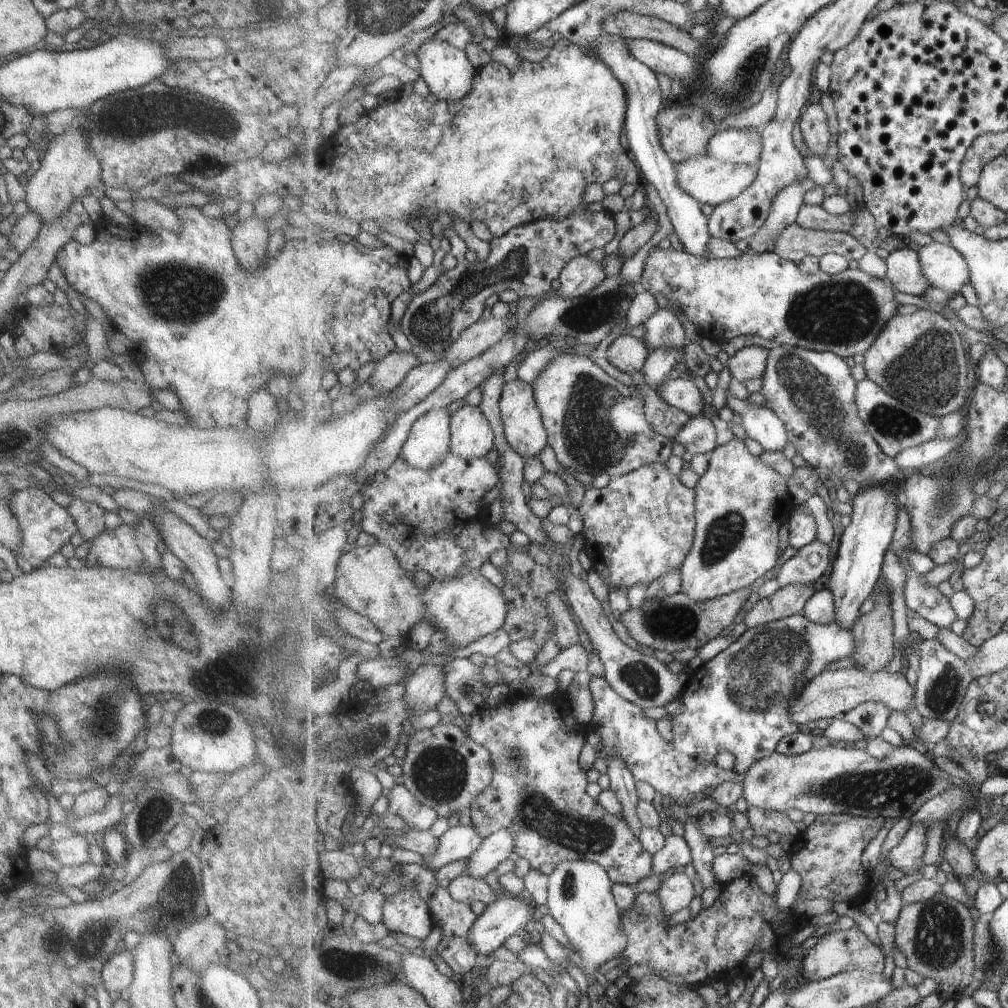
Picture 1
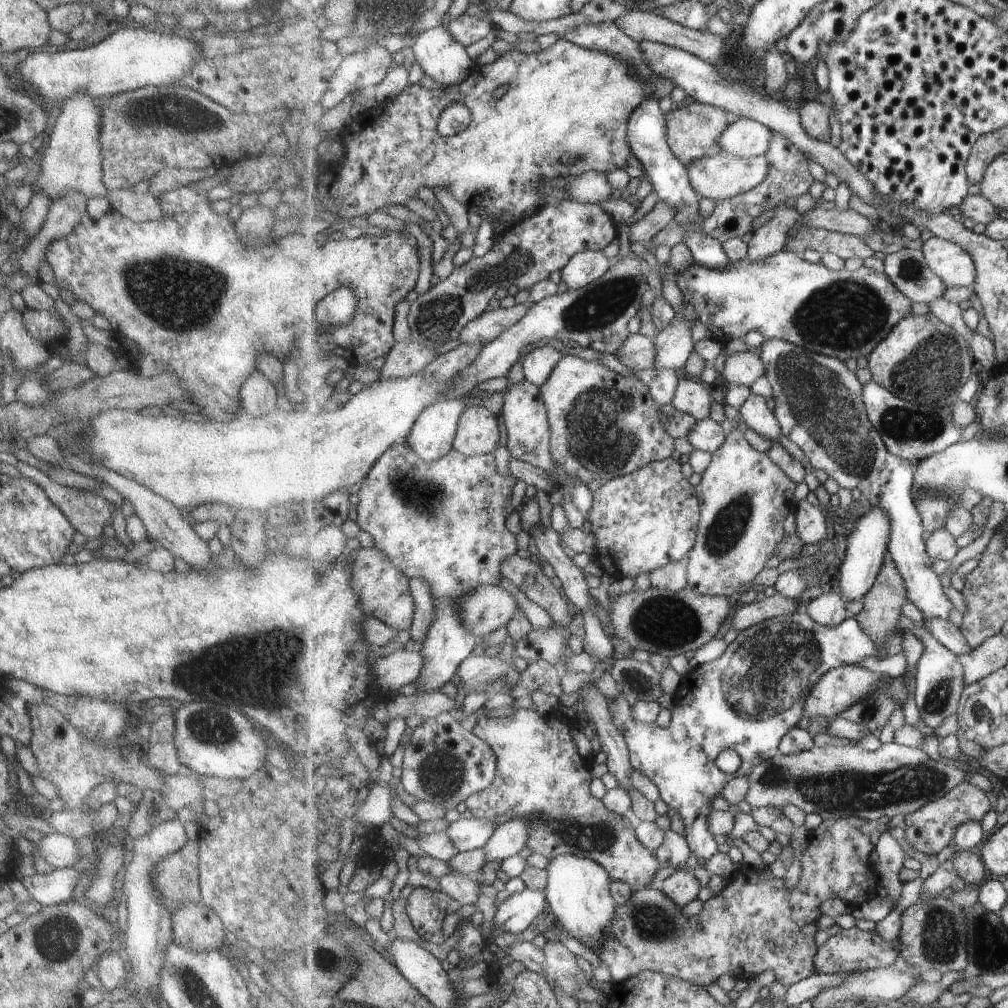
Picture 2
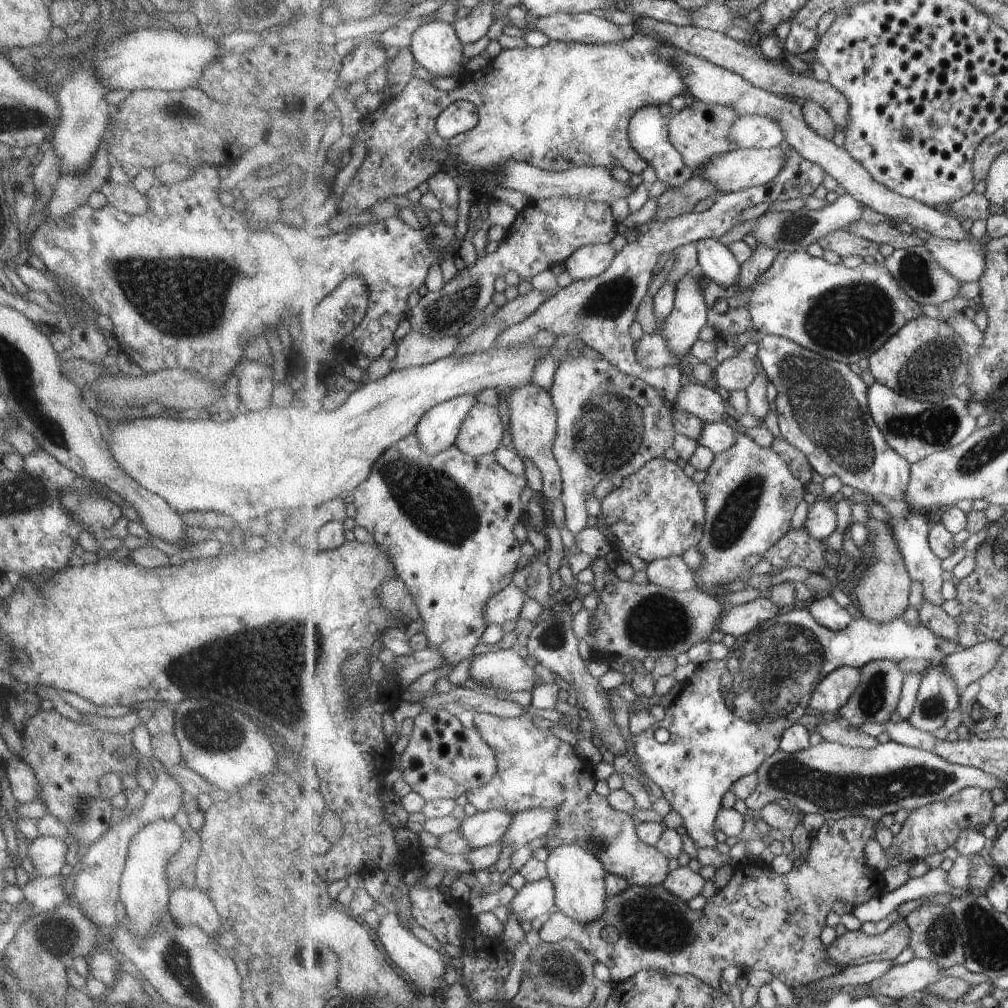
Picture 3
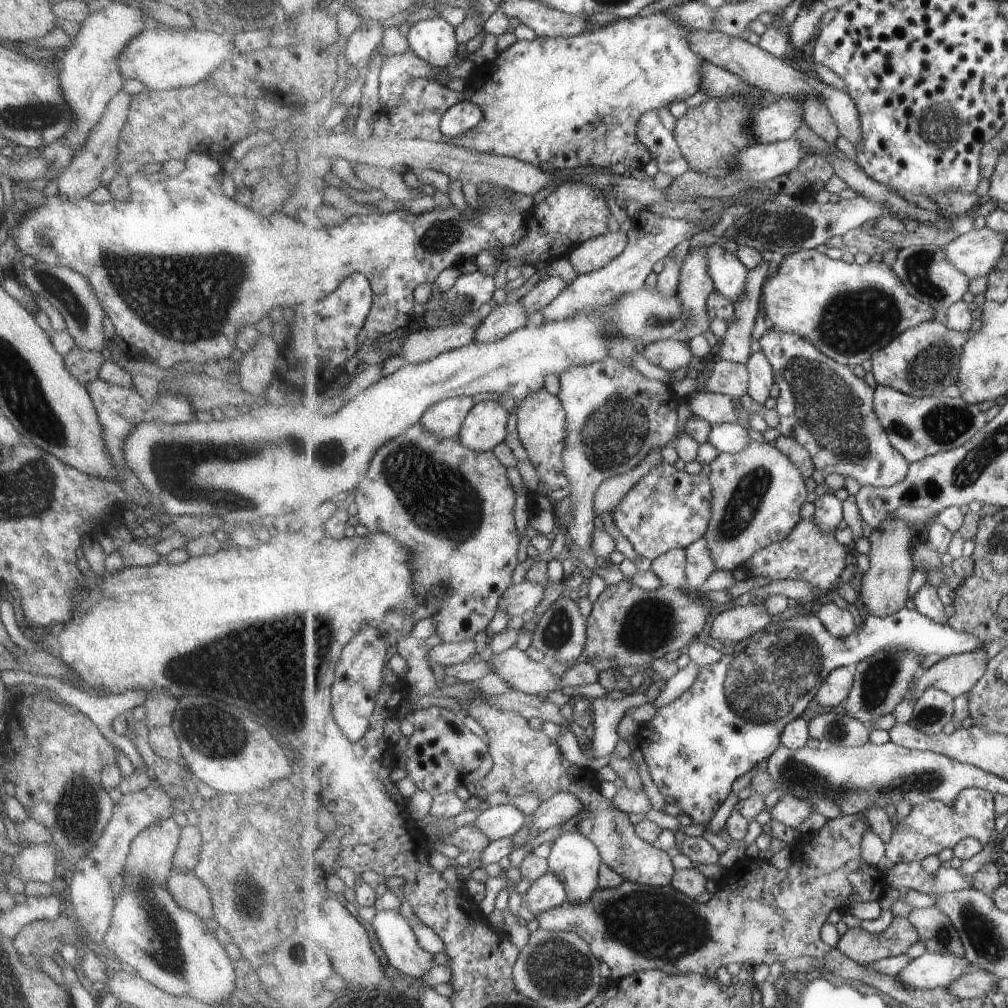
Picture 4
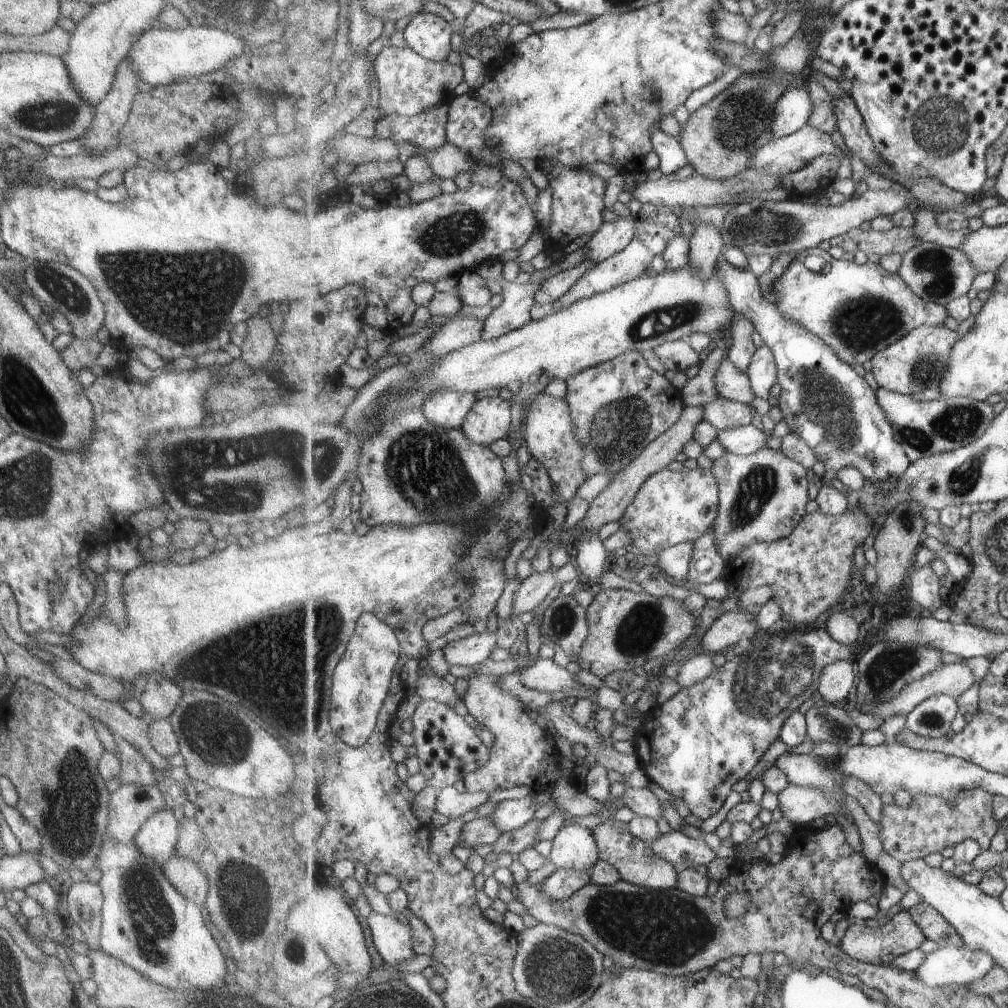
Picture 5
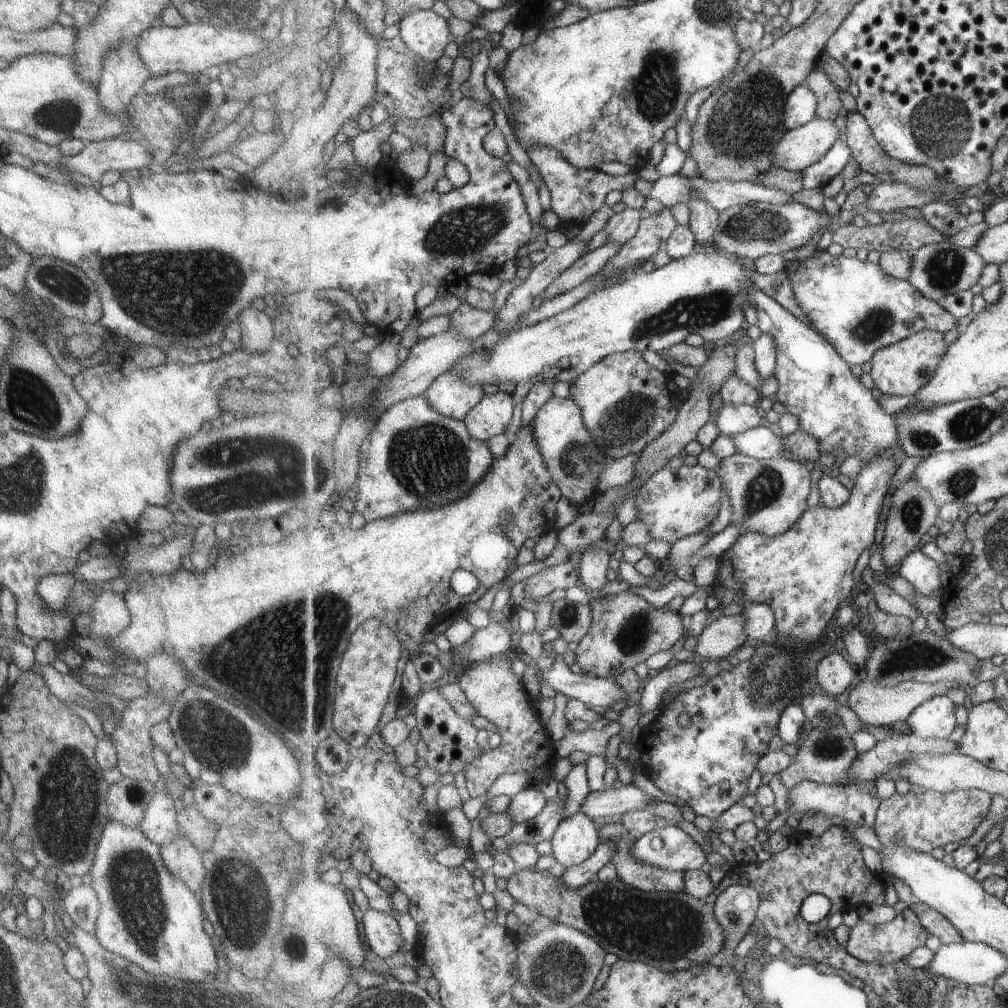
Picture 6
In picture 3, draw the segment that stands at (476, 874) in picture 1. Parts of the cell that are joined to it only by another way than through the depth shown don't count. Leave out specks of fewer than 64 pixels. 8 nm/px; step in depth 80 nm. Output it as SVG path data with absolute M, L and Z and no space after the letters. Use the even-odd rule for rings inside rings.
M529 809L514 816L511 826L502 836L500 842L501 848L511 846L514 852L522 846L547 836L552 829L556 819L556 813L547 809Z

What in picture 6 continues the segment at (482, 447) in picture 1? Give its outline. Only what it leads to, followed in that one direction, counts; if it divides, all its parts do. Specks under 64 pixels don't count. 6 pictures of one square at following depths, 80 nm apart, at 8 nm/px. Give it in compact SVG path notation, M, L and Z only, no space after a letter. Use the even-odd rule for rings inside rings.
M488 394L465 417L464 423L473 438L487 443L487 440L506 432L513 420L513 410L515 404L511 394Z

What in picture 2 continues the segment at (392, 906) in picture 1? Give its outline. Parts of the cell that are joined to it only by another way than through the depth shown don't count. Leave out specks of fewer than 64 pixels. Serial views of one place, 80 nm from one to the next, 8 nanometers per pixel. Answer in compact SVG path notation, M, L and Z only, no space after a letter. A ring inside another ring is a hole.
M416 887L405 899L405 913L417 935L433 943L442 943L441 926L446 914L436 905L433 891Z

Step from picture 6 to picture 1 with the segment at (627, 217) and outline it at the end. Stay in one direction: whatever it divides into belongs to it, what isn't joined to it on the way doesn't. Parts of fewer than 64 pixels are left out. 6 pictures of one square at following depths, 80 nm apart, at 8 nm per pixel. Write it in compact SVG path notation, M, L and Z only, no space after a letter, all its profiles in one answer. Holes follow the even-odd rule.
M585 255L574 258L560 274L559 296L576 299L589 295L607 278L604 263L599 263L600 261L595 262Z

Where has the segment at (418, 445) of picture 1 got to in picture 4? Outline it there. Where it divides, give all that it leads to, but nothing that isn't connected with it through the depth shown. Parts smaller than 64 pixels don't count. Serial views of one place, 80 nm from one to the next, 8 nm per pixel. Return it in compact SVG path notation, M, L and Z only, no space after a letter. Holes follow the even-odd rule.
M451 397L427 409L420 425L438 439L460 440L463 423L475 406L472 397Z

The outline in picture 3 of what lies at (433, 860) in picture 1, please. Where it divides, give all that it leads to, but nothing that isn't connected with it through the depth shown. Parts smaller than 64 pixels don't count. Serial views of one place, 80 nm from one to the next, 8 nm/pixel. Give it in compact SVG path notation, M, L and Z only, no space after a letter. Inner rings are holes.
M503 810L478 811L475 815L464 819L459 825L458 832L475 849L486 847L502 839L514 816Z

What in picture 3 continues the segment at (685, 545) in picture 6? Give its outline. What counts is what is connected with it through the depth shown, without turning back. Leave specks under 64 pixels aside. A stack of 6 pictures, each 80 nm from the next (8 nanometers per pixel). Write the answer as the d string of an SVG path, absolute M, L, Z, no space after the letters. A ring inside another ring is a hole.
M681 557L653 561L648 564L646 574L649 582L674 591L688 591L696 586L692 568Z

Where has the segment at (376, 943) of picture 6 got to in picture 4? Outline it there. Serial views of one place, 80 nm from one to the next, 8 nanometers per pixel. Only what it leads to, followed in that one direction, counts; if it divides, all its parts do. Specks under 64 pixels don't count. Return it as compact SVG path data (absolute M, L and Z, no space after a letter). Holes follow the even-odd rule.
M383 909L371 921L388 962L411 981L421 979L435 964L435 956L417 940L413 928L399 911Z

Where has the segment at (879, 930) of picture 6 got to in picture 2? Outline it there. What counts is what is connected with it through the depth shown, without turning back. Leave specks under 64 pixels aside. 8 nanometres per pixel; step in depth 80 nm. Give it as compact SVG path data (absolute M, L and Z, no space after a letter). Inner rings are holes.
M857 927L840 929L829 937L819 948L814 958L814 967L817 974L834 975L839 973L854 973L879 967L891 967L895 958L900 954L900 938L893 942L883 940L875 931L863 931Z

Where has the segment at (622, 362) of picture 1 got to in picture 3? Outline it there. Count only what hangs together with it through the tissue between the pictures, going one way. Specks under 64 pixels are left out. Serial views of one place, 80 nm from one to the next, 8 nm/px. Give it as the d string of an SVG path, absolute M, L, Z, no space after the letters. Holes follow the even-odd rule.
M659 332L643 334L636 341L635 354L639 364L645 368L658 369L665 365L681 365L683 360L671 352L671 349Z

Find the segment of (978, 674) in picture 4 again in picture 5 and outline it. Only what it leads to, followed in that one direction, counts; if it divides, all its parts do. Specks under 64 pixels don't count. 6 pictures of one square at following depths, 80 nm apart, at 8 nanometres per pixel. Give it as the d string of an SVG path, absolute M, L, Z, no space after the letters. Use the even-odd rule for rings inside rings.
M948 663L937 667L932 673L926 674L911 684L908 684L897 698L886 703L873 703L865 707L857 707L865 714L877 714L887 719L893 714L906 716L919 706L926 698L934 694L951 695L958 699L965 694L975 683L977 678L971 666L962 663Z

